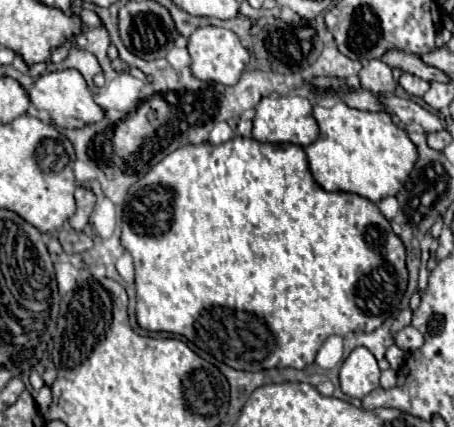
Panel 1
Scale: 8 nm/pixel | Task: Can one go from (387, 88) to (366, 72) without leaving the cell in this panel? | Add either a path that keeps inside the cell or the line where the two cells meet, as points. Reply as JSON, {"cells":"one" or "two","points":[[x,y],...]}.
{"cells":"one","points":[[373,82]]}

